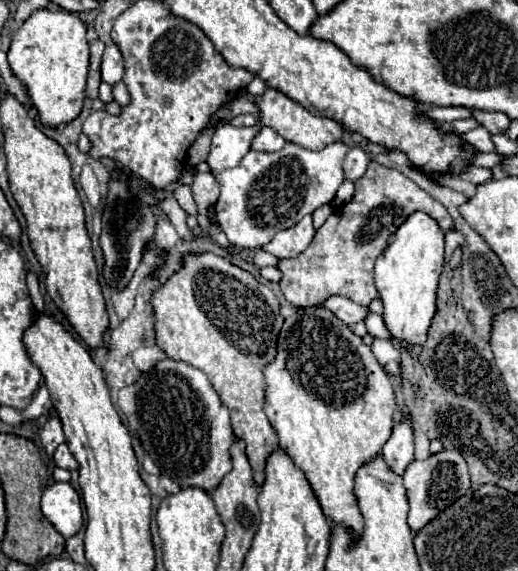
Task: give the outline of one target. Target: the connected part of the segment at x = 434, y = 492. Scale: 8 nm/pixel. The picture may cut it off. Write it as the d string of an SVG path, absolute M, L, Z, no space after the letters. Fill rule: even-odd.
M442 450L438 454L430 454L426 460L412 460L402 478L408 490L408 524L412 532L418 532L422 526L426 526L426 522L430 522L430 518L436 518L446 506L450 506L450 502L458 500L466 490L470 490L468 466L458 450Z

